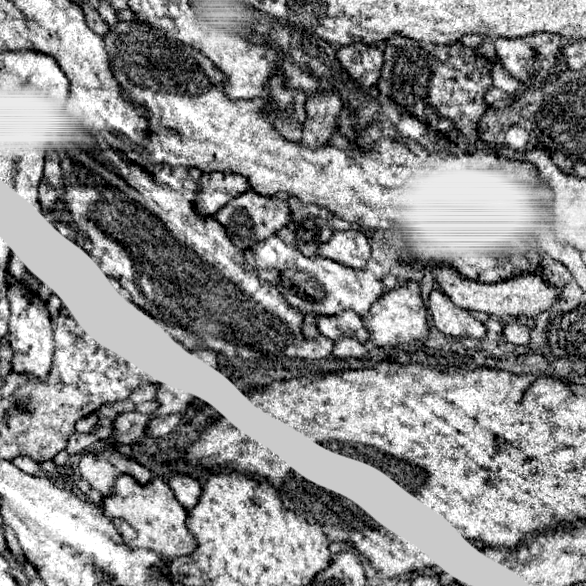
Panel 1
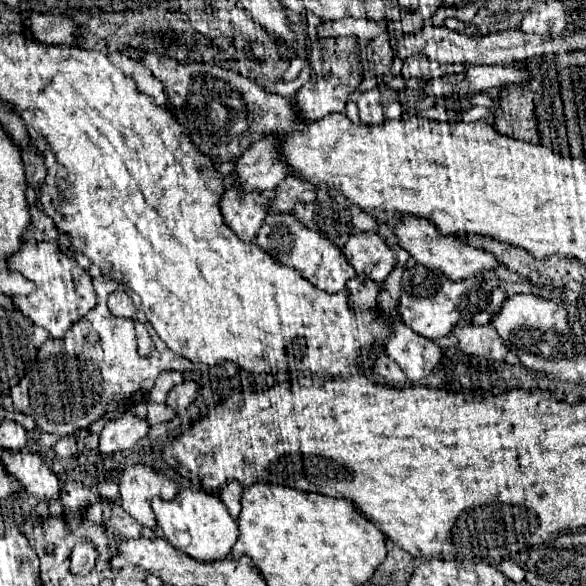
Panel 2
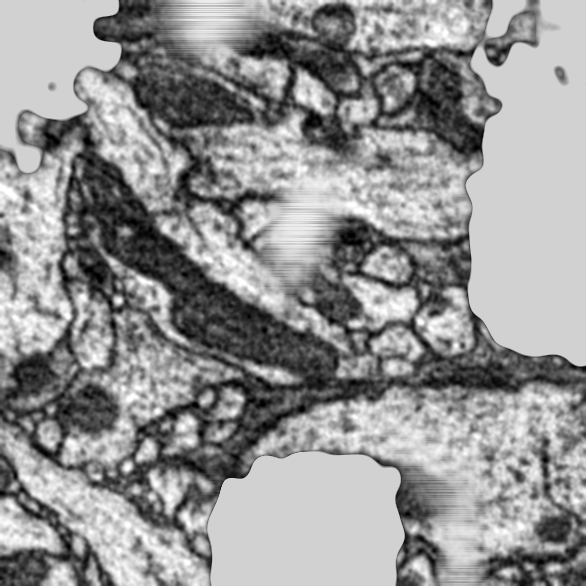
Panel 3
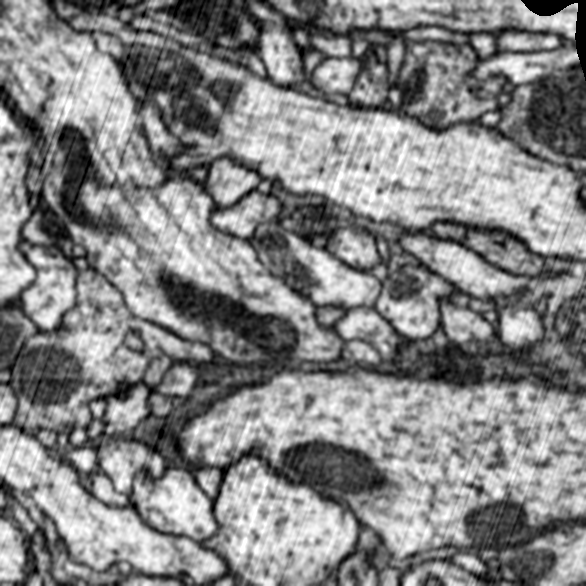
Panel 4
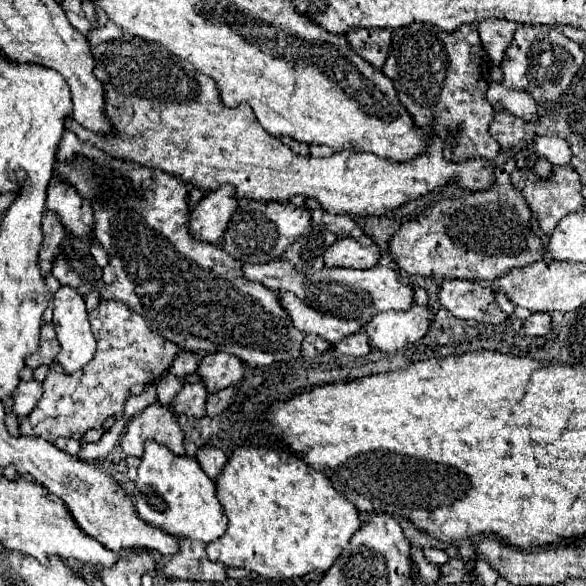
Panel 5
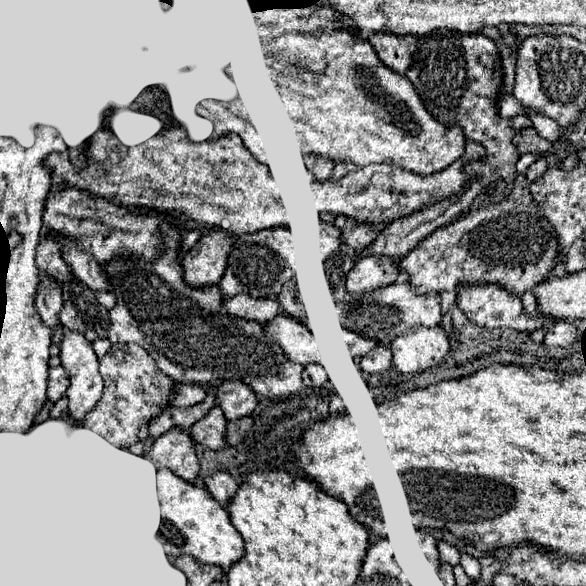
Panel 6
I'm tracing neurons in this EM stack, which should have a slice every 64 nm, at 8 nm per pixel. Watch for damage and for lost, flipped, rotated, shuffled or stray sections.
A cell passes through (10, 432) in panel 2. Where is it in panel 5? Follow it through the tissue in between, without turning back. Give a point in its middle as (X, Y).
(28, 394)

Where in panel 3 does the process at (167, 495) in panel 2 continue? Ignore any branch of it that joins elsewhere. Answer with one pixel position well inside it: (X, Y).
(173, 484)

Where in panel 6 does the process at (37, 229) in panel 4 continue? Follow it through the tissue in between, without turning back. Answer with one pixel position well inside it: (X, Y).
(84, 314)

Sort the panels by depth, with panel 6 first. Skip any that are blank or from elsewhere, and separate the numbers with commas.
6, 5, 1, 3, 4, 2

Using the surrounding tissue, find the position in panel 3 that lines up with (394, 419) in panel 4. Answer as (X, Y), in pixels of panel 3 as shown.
(439, 436)

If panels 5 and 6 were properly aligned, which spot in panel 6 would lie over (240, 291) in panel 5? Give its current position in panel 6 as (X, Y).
(243, 324)

